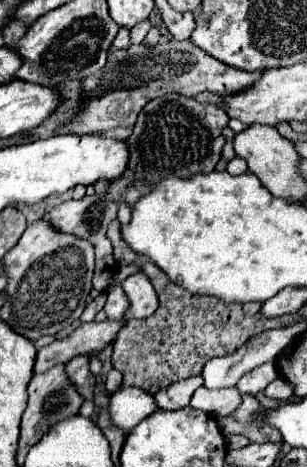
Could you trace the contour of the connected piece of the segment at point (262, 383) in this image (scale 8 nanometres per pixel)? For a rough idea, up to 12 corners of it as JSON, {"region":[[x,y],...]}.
{"region":[[264,363],[238,381],[240,393],[260,393],[276,379],[274,363]]}

